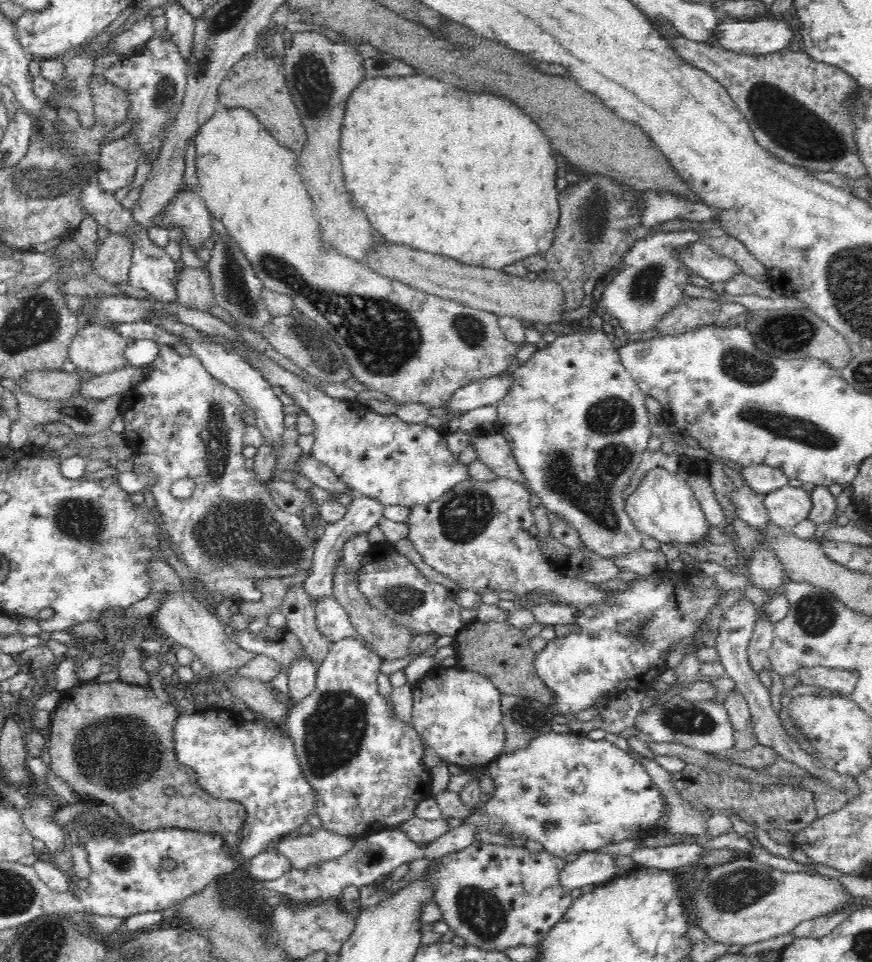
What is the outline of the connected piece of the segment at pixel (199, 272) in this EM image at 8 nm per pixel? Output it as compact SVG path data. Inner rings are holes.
M184 265L177 271L180 271L180 277L175 285L177 301L188 308L206 311L206 307L213 304L209 270L200 266Z

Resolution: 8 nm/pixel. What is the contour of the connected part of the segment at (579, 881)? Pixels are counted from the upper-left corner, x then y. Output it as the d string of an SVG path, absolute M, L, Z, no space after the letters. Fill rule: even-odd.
M597 851L582 852L562 870L559 877L560 887L568 892L585 886L598 887L620 876L620 866L612 855Z

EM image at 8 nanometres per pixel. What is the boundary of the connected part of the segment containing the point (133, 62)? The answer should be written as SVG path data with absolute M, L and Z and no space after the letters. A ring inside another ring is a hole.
M155 35L133 57L112 63L102 73L131 96L132 110L128 118L137 120L133 130L139 134L144 154L152 151L156 156L163 130L178 112L187 89L188 71L176 44Z

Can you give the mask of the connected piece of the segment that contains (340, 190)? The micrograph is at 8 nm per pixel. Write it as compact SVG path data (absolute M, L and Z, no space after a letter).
M312 30L294 32L290 47L285 48L280 68L284 71L284 85L290 91L308 133L306 150L298 159L306 189L314 199L316 216L323 225L324 236L346 256L363 261L364 248L372 244L370 222L362 204L354 202L355 194L348 189L340 156L348 99L366 78L364 58L356 47L334 44L324 34Z

